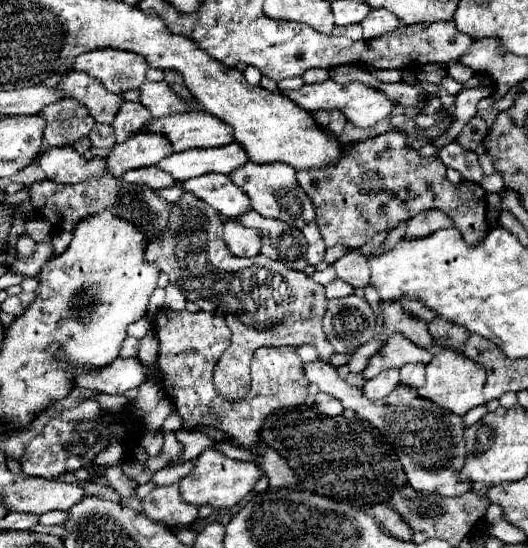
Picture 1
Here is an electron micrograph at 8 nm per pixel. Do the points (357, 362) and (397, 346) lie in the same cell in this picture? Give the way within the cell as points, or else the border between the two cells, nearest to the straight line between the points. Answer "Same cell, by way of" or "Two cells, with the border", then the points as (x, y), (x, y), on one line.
Two cells, with the border (362, 373), (372, 355), (375, 355), (381, 346)

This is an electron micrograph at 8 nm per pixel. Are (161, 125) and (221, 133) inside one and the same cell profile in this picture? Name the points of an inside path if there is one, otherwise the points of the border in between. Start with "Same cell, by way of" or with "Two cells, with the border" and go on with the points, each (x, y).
Same cell, by way of (207, 126)

